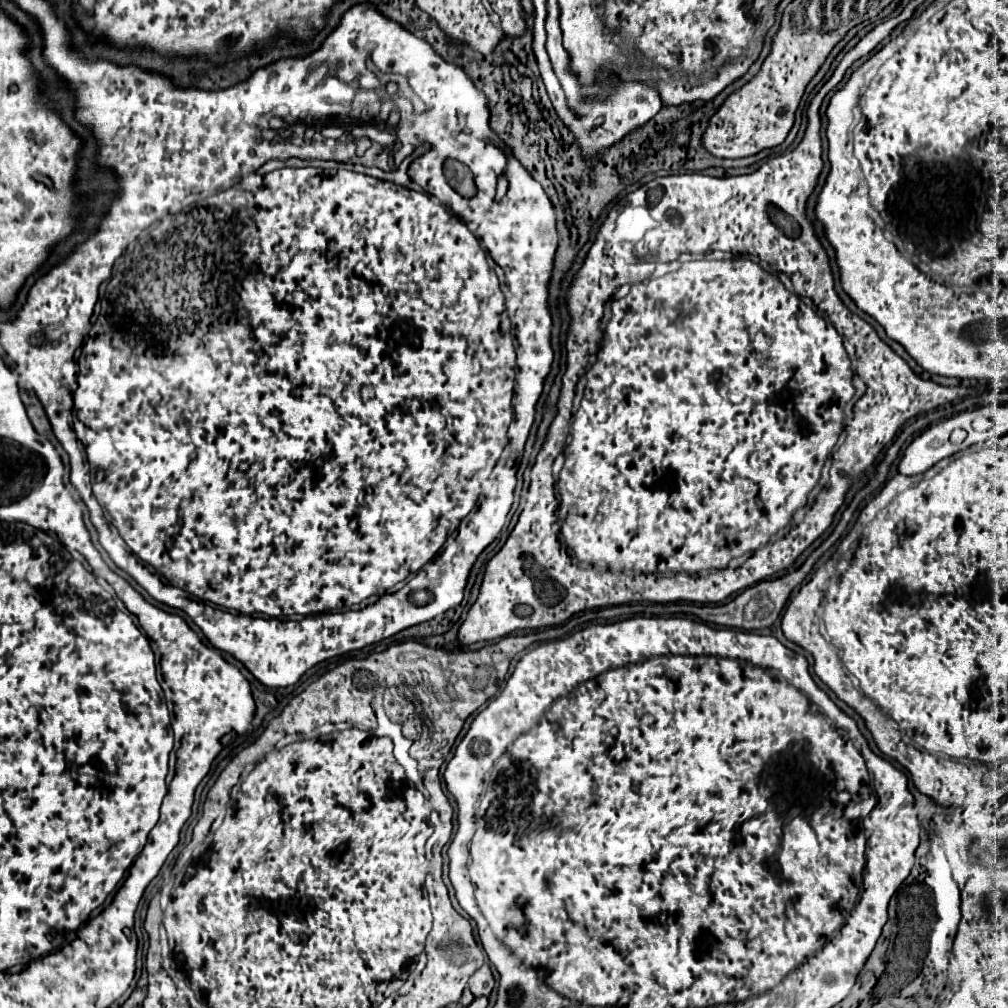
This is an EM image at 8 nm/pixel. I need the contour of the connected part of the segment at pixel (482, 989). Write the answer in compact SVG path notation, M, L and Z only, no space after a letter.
M482 965L468 981L470 985L470 991L474 993L474 997L490 997L492 989L494 989L494 977L492 977L492 971L488 965Z

